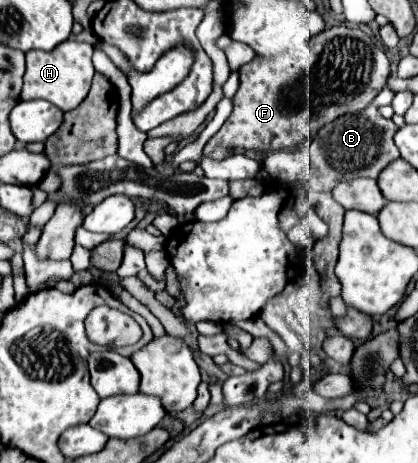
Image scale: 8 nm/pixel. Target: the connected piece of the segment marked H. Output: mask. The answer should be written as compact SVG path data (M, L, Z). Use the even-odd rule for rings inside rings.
M68 38L66 42L58 44L52 52L44 50L32 50L26 54L26 74L24 74L24 88L22 88L22 100L48 100L60 110L68 112L80 106L80 102L88 96L90 82L94 76L92 66L92 46L86 42L76 42Z

